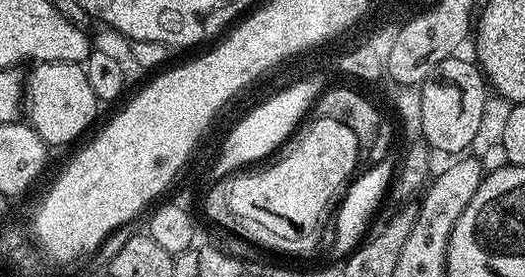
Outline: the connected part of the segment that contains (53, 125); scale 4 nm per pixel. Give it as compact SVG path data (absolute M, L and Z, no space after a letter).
M40 62L31 70L34 71L24 82L24 114L29 125L50 148L80 137L100 109L98 97L88 84L85 69L77 62Z

